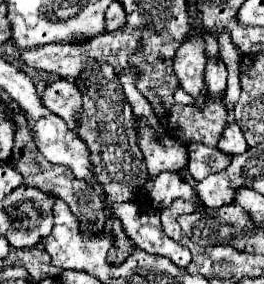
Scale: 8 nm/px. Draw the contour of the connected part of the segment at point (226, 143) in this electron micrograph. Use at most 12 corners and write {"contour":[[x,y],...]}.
{"contour":[[236,122],[228,124],[218,148],[230,156],[248,150]]}

